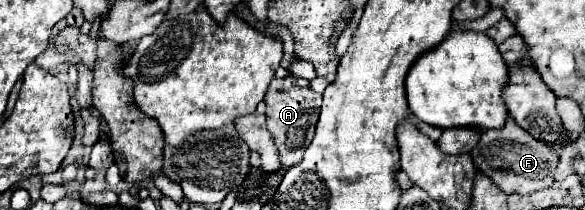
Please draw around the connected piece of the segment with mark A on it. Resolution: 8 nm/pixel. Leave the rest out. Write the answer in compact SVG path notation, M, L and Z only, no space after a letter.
M286 75L282 79L274 79L268 87L268 93L264 97L266 103L266 123L268 131L274 135L276 147L280 151L280 163L284 169L294 167L302 161L304 149L312 143L314 127L318 123L318 111L322 105L322 95L312 91L306 79Z

